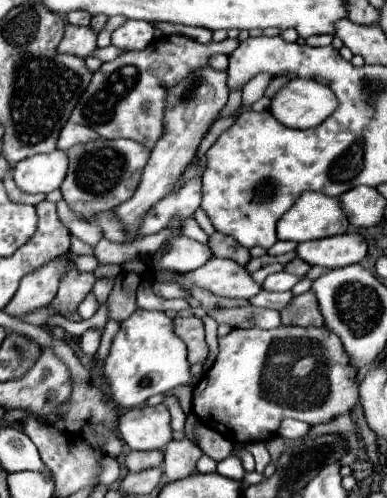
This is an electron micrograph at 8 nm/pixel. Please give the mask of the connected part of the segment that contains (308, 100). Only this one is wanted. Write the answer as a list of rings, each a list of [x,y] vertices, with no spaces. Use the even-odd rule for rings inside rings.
[[[306,78],[290,80],[270,102],[270,112],[278,122],[302,130],[322,124],[336,108],[338,100],[334,92],[328,86]]]

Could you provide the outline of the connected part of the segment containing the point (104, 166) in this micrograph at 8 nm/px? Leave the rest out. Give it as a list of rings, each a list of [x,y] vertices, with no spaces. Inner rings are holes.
[[[98,138],[88,144],[78,144],[68,150],[70,166],[66,180],[60,190],[68,206],[88,222],[94,222],[98,214],[110,212],[122,202],[130,200],[138,182],[142,180],[142,170],[150,158],[150,148],[140,146],[134,140],[104,140]]]

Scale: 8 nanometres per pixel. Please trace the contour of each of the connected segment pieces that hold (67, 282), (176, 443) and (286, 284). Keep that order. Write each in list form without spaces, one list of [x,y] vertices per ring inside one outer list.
[[[76,268],[68,270],[60,282],[60,290],[56,298],[46,308],[56,310],[56,314],[62,314],[62,316],[76,314],[76,308],[86,298],[86,294],[92,290],[94,280],[96,278],[92,272],[78,272]]]
[[[172,440],[168,444],[168,456],[164,450],[164,474],[170,482],[186,478],[196,470],[196,462],[200,456],[200,448],[190,440]]]
[[[276,272],[276,274],[270,274],[266,280],[264,280],[264,288],[266,290],[274,290],[274,292],[284,292],[284,290],[292,290],[292,286],[298,282],[300,278],[294,276],[294,274],[288,274],[288,272]]]

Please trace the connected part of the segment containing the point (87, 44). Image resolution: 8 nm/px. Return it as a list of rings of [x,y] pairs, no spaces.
[[[66,26],[66,34],[58,46],[60,52],[76,54],[76,56],[90,56],[96,50],[96,32],[92,26]]]

